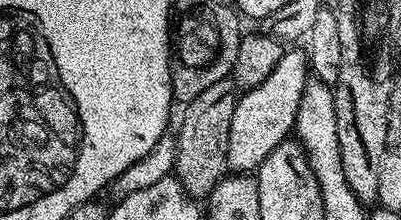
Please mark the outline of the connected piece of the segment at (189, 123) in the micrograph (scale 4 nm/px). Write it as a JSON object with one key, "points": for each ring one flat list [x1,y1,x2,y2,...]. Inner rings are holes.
{"points":[[230,77,222,78,217,84,205,88,197,100,182,107,183,119,175,134,174,177,193,199,206,200,213,188,228,173,227,153,229,152,229,128,232,127,233,108,237,97,237,87]]}

